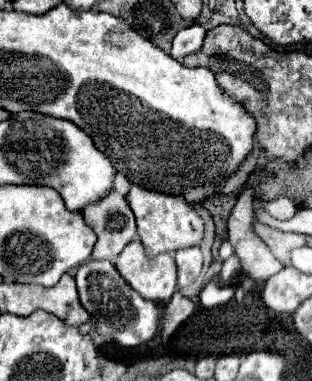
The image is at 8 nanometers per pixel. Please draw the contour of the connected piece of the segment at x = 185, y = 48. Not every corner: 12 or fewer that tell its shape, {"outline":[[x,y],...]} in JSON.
{"outline":[[198,22],[174,36],[170,54],[182,60],[202,48],[206,30]]}

